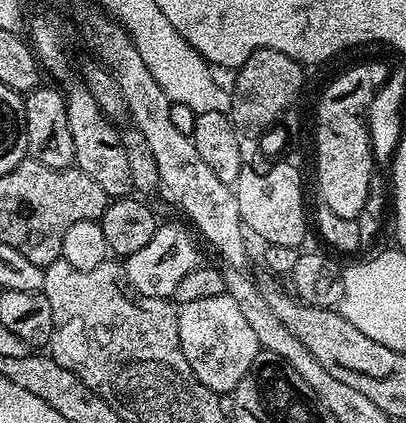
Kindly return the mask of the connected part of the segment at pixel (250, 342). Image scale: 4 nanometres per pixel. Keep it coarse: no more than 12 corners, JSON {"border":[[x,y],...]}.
{"border":[[226,295],[178,315],[193,375],[230,394],[261,352]]}

